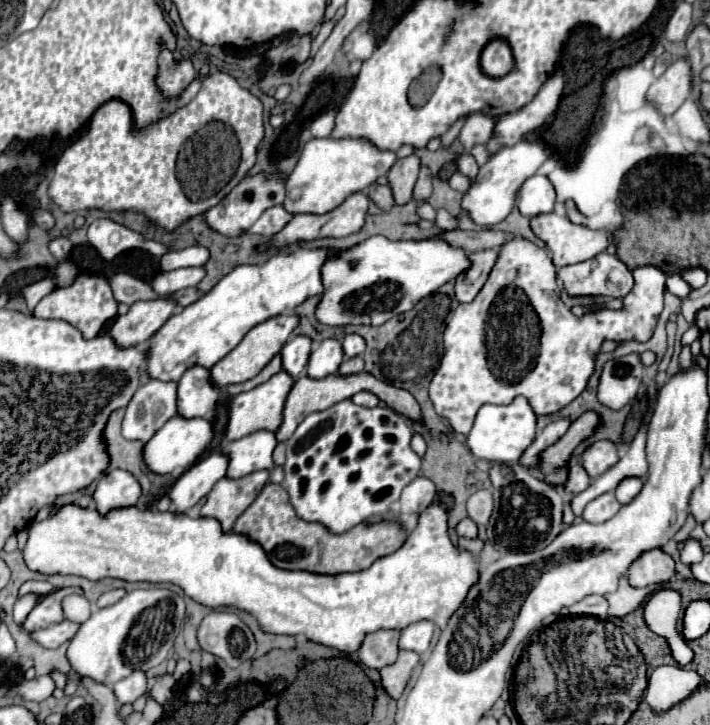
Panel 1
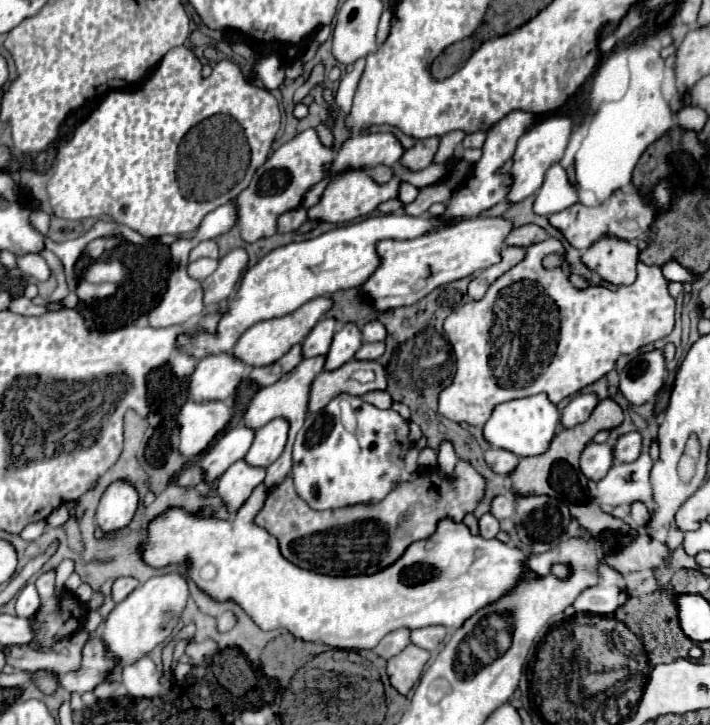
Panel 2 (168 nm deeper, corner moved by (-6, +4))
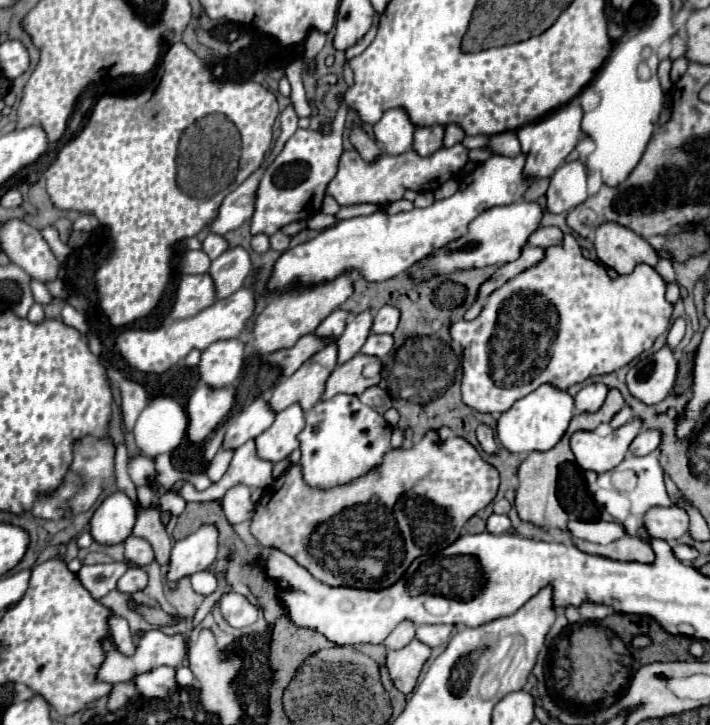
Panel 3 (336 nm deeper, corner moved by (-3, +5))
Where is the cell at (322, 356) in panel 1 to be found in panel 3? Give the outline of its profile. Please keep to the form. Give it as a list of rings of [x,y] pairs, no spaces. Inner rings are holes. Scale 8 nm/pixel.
[[[370,310],[356,314],[356,316],[352,316],[352,320],[348,320],[346,330],[342,332],[342,336],[338,340],[338,364],[348,362],[350,358],[354,358],[360,352],[360,348],[364,346],[366,338],[372,332],[372,322],[374,322],[374,316]]]

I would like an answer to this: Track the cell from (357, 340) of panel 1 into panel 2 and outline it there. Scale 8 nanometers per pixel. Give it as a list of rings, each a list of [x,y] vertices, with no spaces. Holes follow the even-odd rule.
[[[369,321],[361,329],[361,335],[363,335],[363,343],[375,343],[375,341],[383,341],[387,331],[385,331],[385,327],[379,321]]]

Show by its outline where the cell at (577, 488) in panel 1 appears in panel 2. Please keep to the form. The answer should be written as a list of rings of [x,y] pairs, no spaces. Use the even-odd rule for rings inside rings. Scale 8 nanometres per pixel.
[[[589,443],[581,453],[581,471],[591,481],[601,481],[613,465],[611,445]]]

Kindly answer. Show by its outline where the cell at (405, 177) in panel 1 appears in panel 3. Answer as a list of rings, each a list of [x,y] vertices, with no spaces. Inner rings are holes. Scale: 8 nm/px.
[[[418,126],[414,132],[414,150],[420,156],[430,156],[438,148],[442,148],[444,126]]]

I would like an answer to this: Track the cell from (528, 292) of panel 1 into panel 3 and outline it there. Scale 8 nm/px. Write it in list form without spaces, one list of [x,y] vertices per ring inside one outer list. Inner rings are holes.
[[[564,236],[564,244],[558,248],[546,248],[546,260],[542,260],[542,264],[536,264],[534,268],[528,268],[526,272],[518,274],[516,278],[508,280],[502,288],[498,288],[496,292],[492,292],[488,296],[486,306],[482,308],[480,316],[472,322],[460,320],[456,324],[450,326],[450,336],[462,346],[464,352],[464,360],[462,360],[462,368],[464,368],[464,378],[462,378],[462,400],[466,406],[478,410],[478,412],[506,412],[516,400],[520,400],[522,396],[534,392],[538,386],[542,384],[554,384],[558,388],[570,388],[572,384],[584,382],[590,376],[598,376],[598,374],[610,374],[616,372],[618,368],[630,364],[636,356],[640,356],[644,350],[652,348],[654,340],[668,328],[670,316],[672,316],[672,304],[664,298],[666,292],[666,282],[658,276],[658,272],[648,266],[648,264],[638,264],[632,274],[628,276],[616,276],[614,280],[608,276],[606,268],[600,262],[594,262],[590,258],[584,258],[580,252],[580,246],[576,242],[574,236]]]

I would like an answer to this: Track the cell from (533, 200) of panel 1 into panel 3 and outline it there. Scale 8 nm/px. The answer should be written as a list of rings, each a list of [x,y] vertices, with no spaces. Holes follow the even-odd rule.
[[[582,160],[562,164],[550,180],[550,188],[546,194],[548,210],[554,214],[566,214],[586,198],[586,166],[582,164]]]

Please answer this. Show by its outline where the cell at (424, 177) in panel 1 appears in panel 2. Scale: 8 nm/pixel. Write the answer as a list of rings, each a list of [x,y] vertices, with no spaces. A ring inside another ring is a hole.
[[[451,131],[451,133],[443,135],[441,141],[439,141],[439,149],[435,153],[433,163],[445,163],[445,161],[449,161],[453,157],[453,153],[455,153],[455,147],[463,141],[463,137],[465,137],[465,131]]]

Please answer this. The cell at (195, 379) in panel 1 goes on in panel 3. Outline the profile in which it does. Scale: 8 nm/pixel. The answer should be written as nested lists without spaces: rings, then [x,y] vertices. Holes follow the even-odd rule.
[[[238,338],[210,344],[200,358],[200,378],[212,388],[232,386],[244,364],[244,344]]]

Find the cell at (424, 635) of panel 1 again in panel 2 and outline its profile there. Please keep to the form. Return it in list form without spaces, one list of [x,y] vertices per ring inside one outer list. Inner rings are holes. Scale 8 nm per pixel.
[[[421,627],[411,631],[411,643],[425,651],[433,651],[441,645],[445,635],[447,635],[445,627]]]

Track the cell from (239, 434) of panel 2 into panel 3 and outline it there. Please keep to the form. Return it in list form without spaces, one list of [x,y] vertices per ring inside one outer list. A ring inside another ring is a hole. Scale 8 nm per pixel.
[[[256,398],[250,406],[240,410],[226,422],[226,436],[222,448],[238,448],[246,440],[260,436],[276,418],[276,412],[270,408],[266,398]]]

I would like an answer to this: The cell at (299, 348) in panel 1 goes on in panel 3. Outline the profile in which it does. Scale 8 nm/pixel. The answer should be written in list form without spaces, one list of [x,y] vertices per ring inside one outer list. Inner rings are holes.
[[[334,310],[318,328],[316,328],[316,336],[340,336],[344,332],[344,326],[346,326],[346,318],[350,316],[348,310]]]

